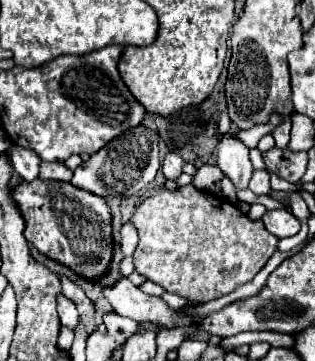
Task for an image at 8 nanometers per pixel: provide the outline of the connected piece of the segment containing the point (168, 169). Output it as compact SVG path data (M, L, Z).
M169 152L163 160L163 174L167 180L177 180L183 172L183 160L177 152Z

